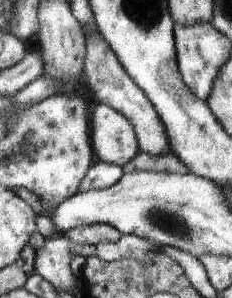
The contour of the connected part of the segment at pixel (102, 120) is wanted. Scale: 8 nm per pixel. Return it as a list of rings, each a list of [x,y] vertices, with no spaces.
[[[98,105],[90,125],[90,143],[97,160],[123,166],[140,150],[133,125],[114,108]]]

